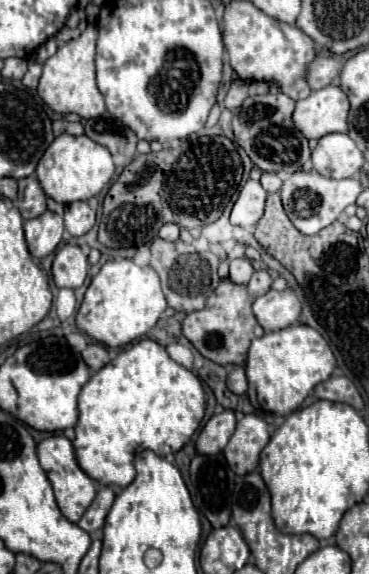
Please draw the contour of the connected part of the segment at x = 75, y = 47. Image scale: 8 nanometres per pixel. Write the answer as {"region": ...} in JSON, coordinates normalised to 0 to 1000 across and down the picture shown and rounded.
{"region":[[[238,42],[211,66],[163,77],[157,91],[119,108],[119,125],[103,143],[103,167],[146,195],[157,199],[201,195],[217,206],[260,206],[287,192],[282,167],[260,150],[260,115],[255,115],[260,66],[266,66],[266,49],[255,42]]]}

